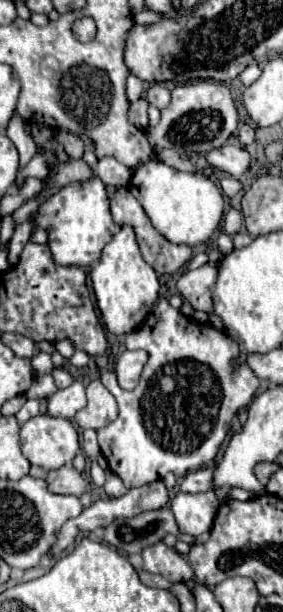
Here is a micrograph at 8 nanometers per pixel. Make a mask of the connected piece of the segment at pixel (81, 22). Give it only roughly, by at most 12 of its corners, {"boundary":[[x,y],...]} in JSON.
{"boundary":[[79,18],[73,24],[73,34],[81,42],[95,36],[95,22]]}

